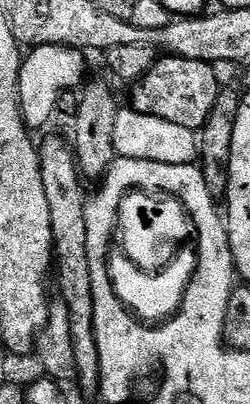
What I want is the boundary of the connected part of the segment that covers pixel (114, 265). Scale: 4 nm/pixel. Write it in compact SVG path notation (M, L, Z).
M130 255L107 256L106 266L108 275L112 279L111 292L118 300L119 309L127 312L134 324L145 326L164 327L165 324L174 324L184 295L186 285L194 274L194 265L186 265L185 256L174 257L174 263L170 263L162 271L150 271L150 267L140 267L133 256Z

